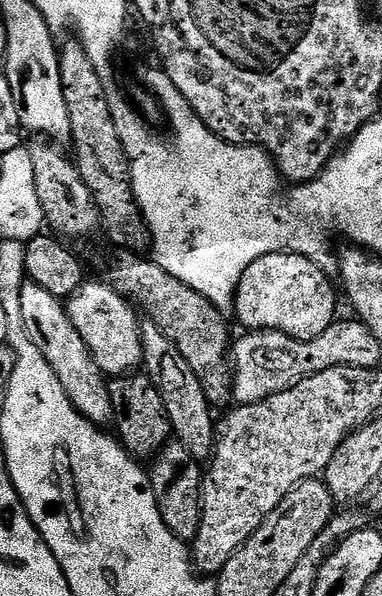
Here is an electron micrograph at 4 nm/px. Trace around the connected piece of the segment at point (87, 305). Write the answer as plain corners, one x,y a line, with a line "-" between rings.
107,283
99,284
85,284
67,302
68,314
78,335
82,335
86,347
94,355
98,367
105,375
115,379
135,374
139,370
136,368
146,361
141,318
127,297
115,293

